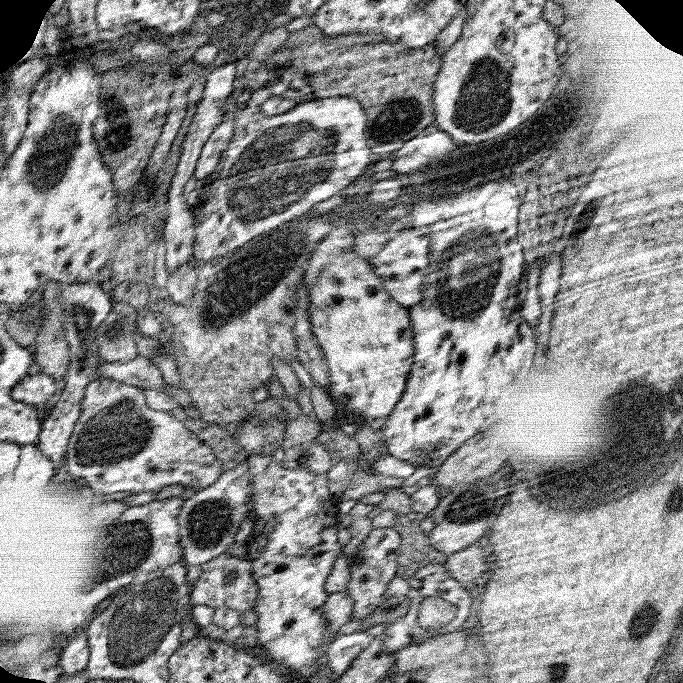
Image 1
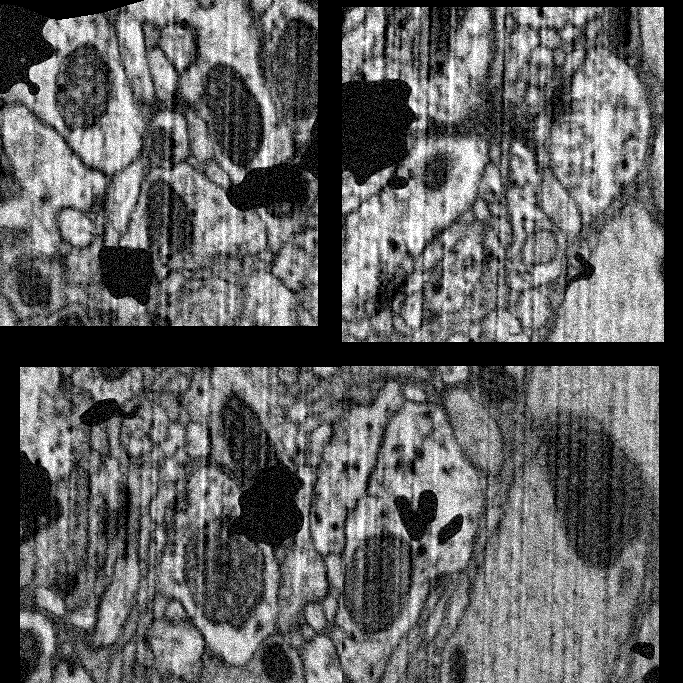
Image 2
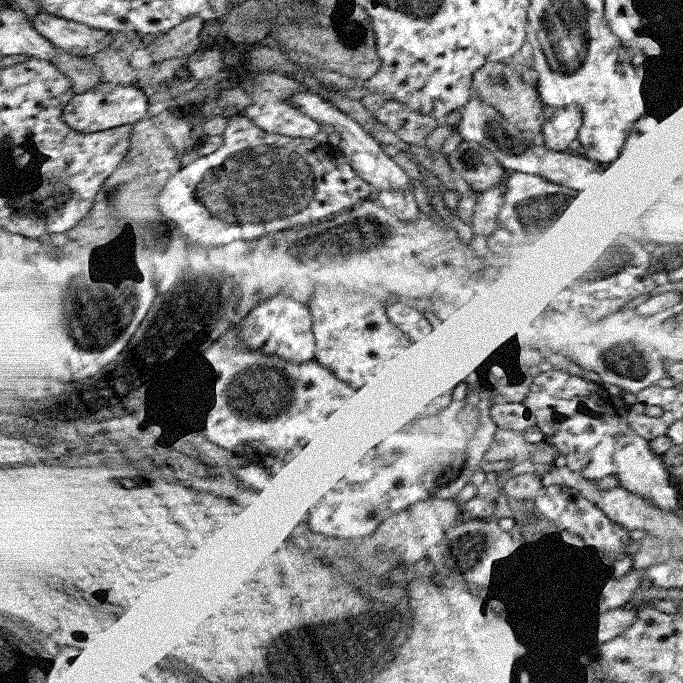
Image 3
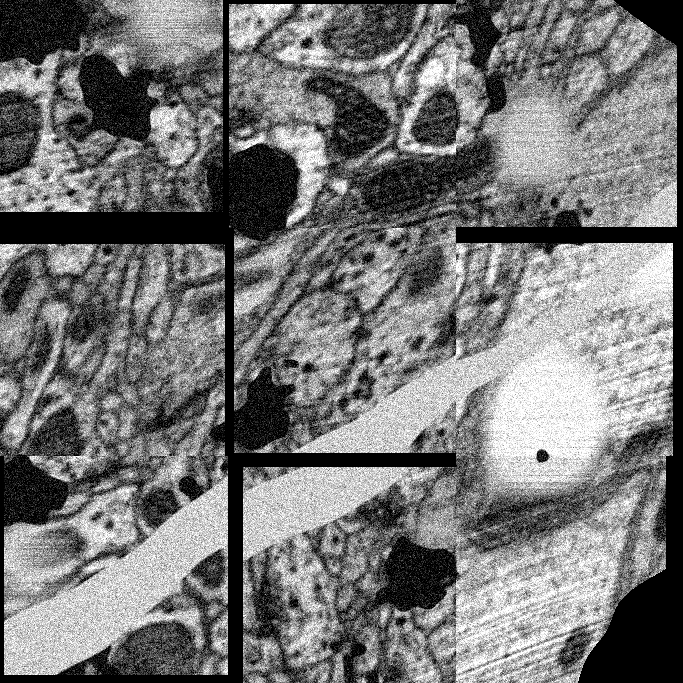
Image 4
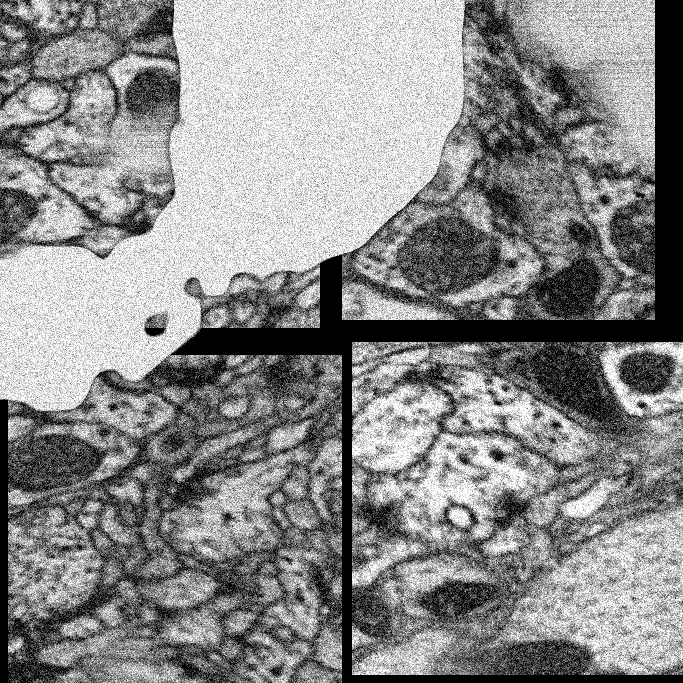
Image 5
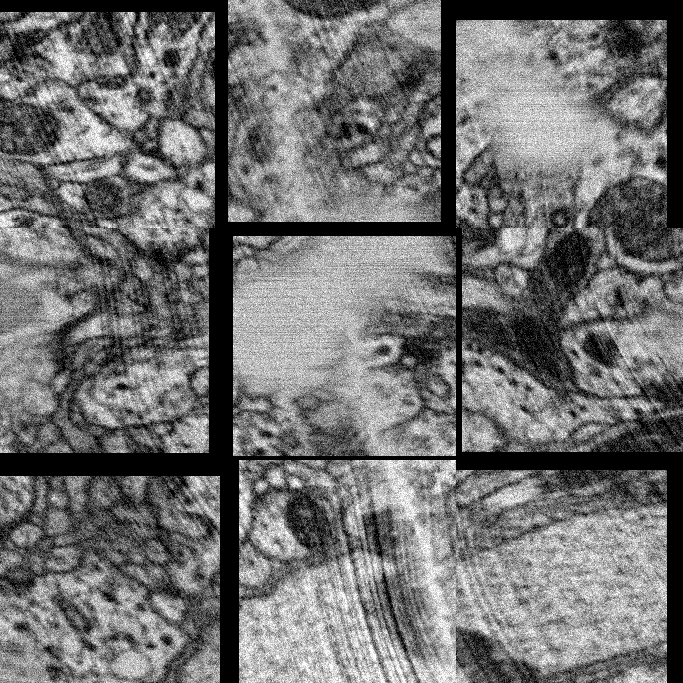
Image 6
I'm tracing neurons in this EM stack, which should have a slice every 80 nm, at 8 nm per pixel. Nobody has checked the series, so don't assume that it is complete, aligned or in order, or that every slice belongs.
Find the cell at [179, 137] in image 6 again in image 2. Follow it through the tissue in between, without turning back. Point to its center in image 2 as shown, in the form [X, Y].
[76, 228]

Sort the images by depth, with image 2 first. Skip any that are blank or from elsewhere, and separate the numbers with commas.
2, 1, 3, 4, 5, 6

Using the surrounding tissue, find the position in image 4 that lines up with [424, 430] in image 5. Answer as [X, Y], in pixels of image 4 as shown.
[345, 339]

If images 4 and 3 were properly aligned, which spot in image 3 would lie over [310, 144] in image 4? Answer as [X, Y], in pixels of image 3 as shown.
[174, 207]

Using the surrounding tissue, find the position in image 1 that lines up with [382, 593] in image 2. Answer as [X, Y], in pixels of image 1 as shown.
[478, 265]

